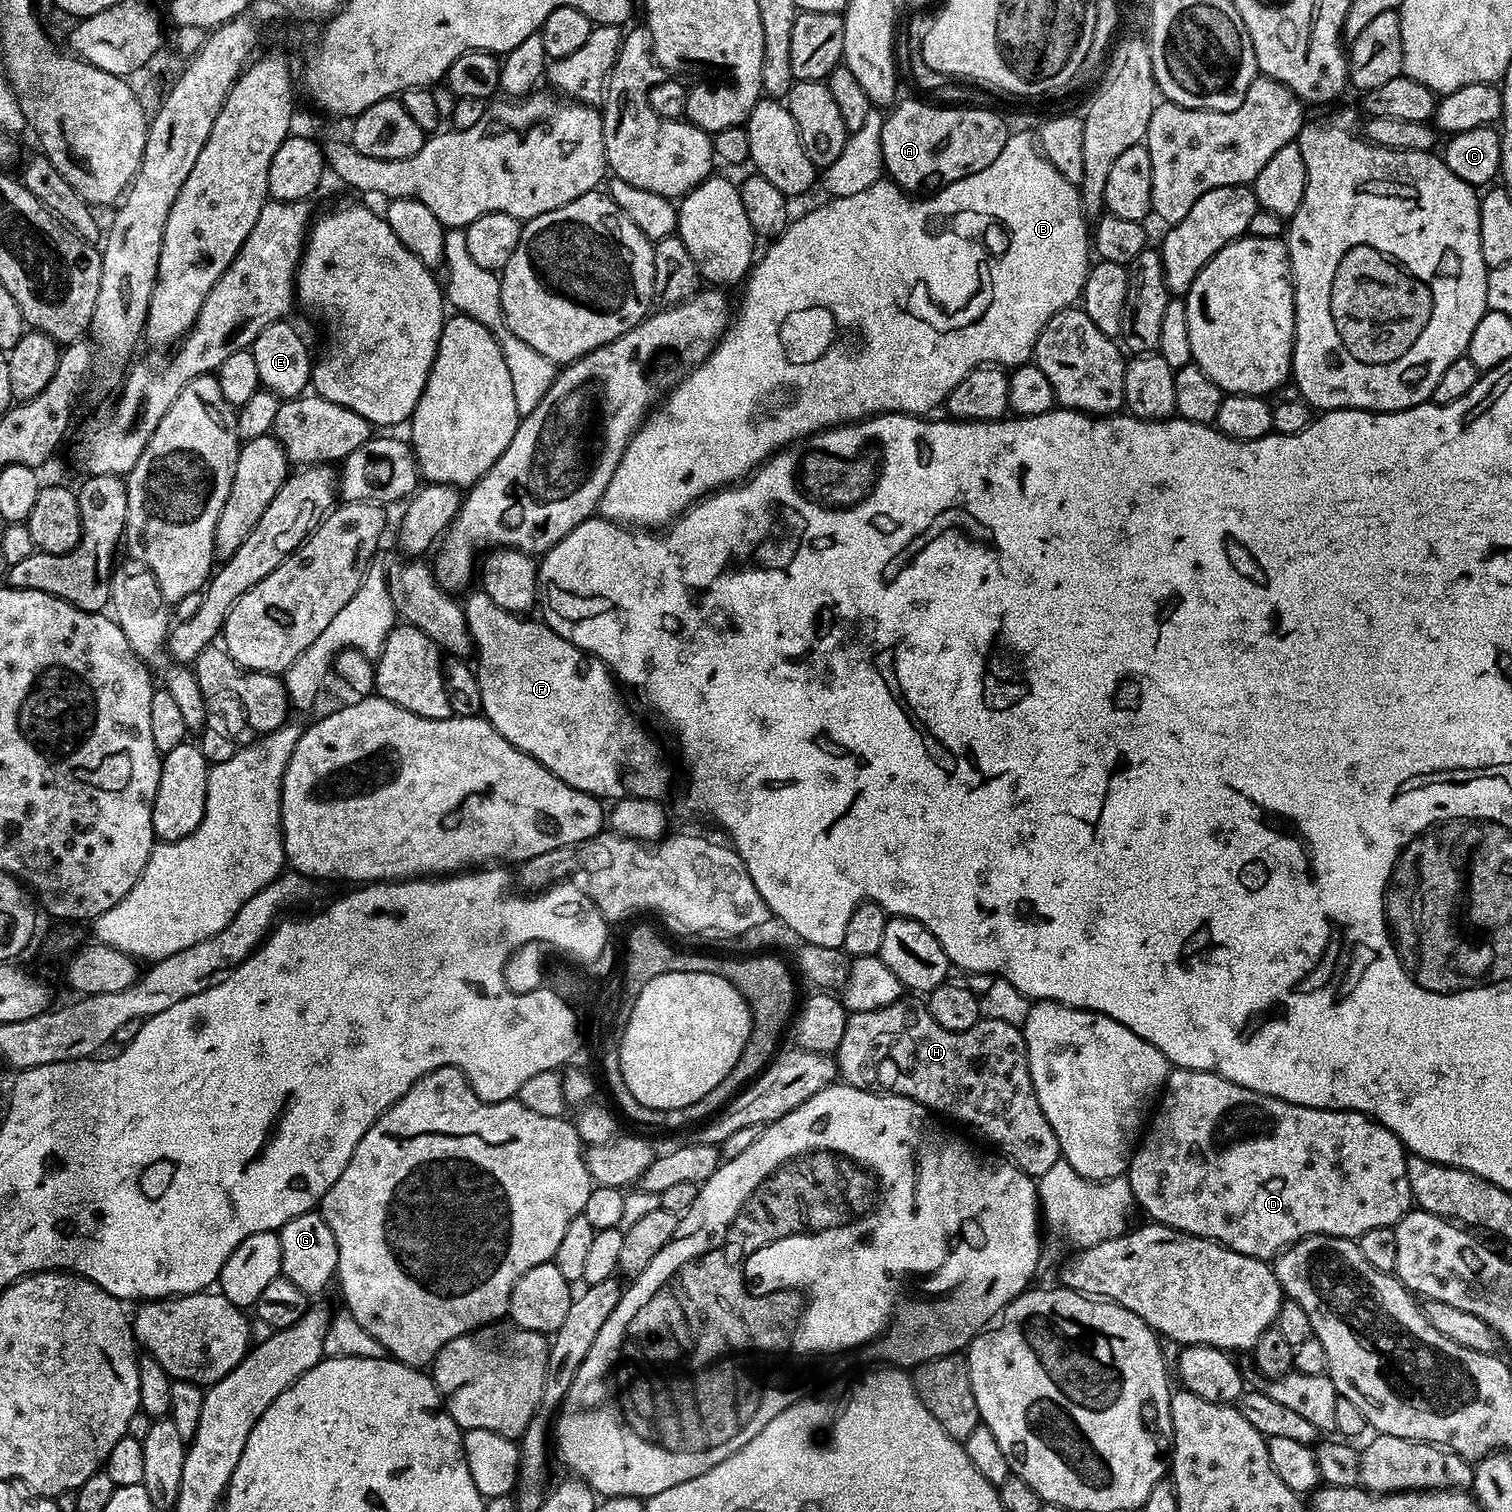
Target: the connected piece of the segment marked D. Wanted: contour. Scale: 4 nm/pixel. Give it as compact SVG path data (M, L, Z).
M1173 1067L1168 1073L1168 1082L1158 1101L1158 1107L1151 1117L1150 1127L1143 1133L1136 1151L1132 1154L1132 1160L1128 1163L1126 1175L1130 1182L1133 1201L1148 1215L1145 1217L1149 1221L1164 1224L1167 1228L1175 1228L1177 1232L1186 1232L1190 1236L1203 1236L1205 1240L1215 1240L1217 1244L1223 1244L1225 1248L1238 1254L1271 1261L1288 1245L1295 1244L1304 1236L1359 1238L1375 1228L1395 1226L1414 1204L1406 1174L1407 1165L1408 1156L1404 1143L1389 1128L1377 1124L1371 1116L1335 1108L1307 1108L1301 1104L1279 1100L1277 1096L1258 1094L1249 1088L1238 1086L1218 1072Z

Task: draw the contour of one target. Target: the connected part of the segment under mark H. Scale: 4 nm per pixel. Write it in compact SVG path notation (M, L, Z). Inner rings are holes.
M901 998L878 1010L849 1015L846 1030L842 1032L842 1042L834 1053L839 1079L856 1088L910 1098L941 1117L949 1116L972 1128L978 1139L997 1144L1005 1152L1001 1153L1028 1176L1039 1178L1046 1174L1046 1170L1062 1157L1058 1138L1050 1122L1046 1122L1046 1114L1042 1114L1042 1106L1038 1106L1038 1098L1034 1094L1023 1031L1010 1022L983 1018L970 1026L970 1030L946 1030L934 1022L927 1007L920 1005L919 1008L908 999L912 998Z

